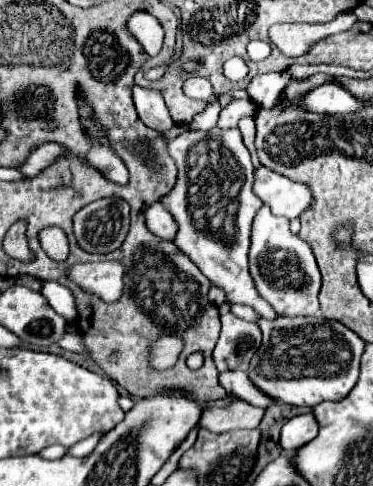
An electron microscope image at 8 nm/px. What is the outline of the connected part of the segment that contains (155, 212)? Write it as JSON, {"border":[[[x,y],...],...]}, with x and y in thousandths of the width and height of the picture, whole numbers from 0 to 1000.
{"border":[[[410,418],[389,430],[389,459],[410,484],[426,492],[464,492],[469,488],[469,451],[432,418]]]}

